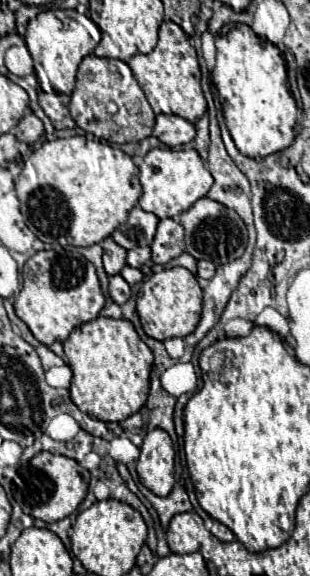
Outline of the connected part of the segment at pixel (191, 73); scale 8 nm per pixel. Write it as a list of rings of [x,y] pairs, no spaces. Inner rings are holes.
[[[173,21],[161,23],[157,47],[149,55],[131,57],[129,67],[137,83],[145,91],[145,97],[156,115],[173,113],[187,119],[189,123],[197,123],[205,115],[207,103],[201,91],[201,69],[197,61],[197,51],[187,41],[187,35],[183,33],[183,29]]]

